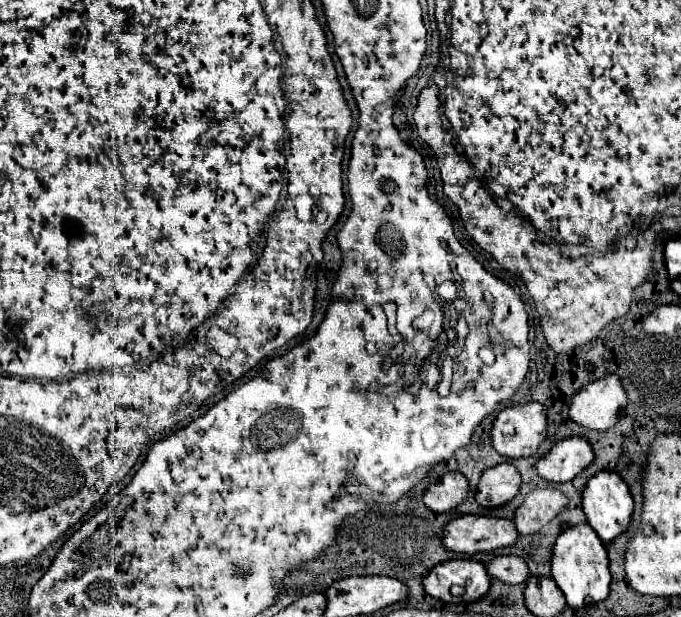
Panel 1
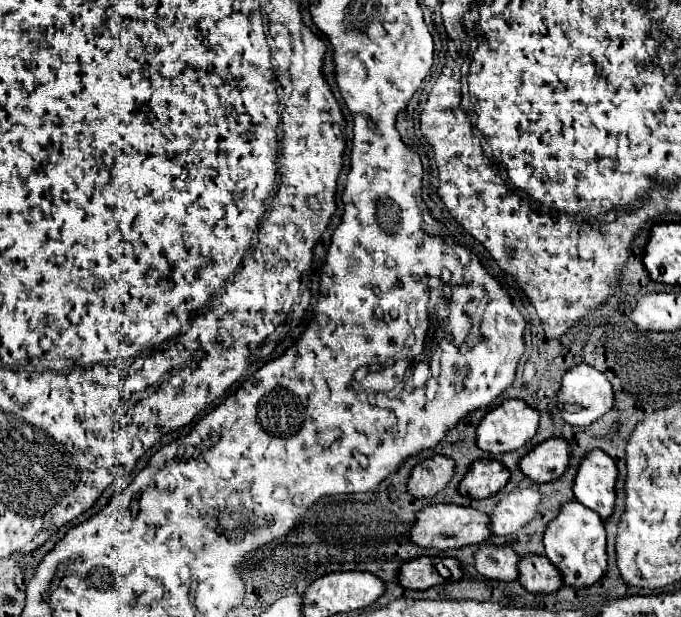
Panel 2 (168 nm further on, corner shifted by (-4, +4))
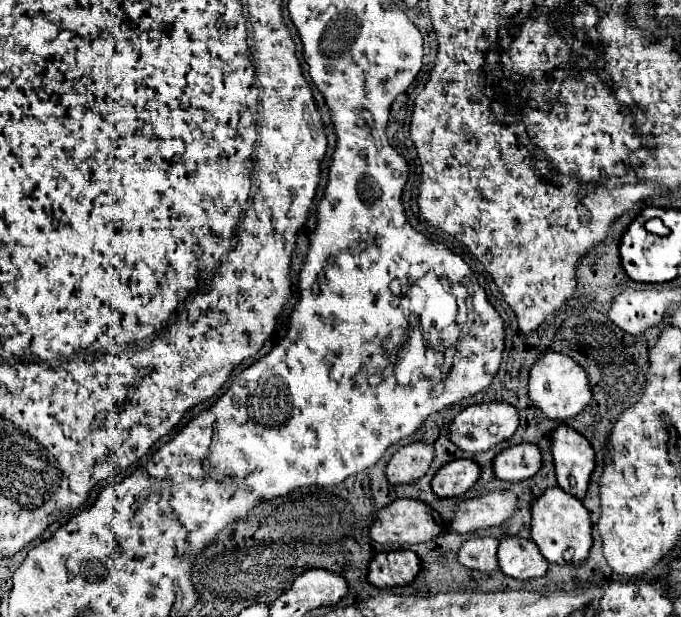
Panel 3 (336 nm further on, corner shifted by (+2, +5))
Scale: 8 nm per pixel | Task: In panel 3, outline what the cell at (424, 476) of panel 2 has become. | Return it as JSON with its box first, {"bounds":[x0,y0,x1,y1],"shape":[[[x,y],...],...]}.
{"bounds":[385,441,435,485],"shape":[[[421,441],[401,447],[387,463],[387,471],[385,471],[387,479],[393,485],[417,481],[431,467],[433,453],[435,453],[433,447],[429,443],[421,443]]]}

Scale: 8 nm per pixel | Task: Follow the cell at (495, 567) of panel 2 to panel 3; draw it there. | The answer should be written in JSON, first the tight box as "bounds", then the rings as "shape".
{"bounds":[459,537,497,571],"shape":[[[473,537],[467,539],[459,549],[459,563],[469,569],[495,571],[497,569],[497,539],[493,537]]]}

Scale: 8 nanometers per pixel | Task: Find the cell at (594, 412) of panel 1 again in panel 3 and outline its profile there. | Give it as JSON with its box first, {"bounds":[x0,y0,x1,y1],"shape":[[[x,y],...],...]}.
{"bounds":[529,351,591,421],"shape":[[[545,351],[529,369],[529,399],[531,403],[541,409],[549,419],[567,421],[581,413],[591,403],[591,387],[587,381],[587,373],[579,363],[575,363],[571,357],[557,353],[557,351]]]}

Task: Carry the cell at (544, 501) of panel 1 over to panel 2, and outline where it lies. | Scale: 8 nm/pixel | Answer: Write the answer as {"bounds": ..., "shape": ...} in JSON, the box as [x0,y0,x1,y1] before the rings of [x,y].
{"bounds":[491,486,543,536],"shape":[[[537,486],[517,488],[511,494],[505,494],[491,514],[493,534],[509,536],[511,532],[517,532],[527,522],[531,522],[537,514],[541,498],[543,496]]]}

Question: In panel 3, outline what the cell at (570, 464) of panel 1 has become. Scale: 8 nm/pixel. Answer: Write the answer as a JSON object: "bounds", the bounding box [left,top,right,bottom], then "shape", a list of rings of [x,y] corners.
{"bounds":[493,445,541,481],"shape":[[[515,445],[505,451],[501,451],[493,459],[493,475],[501,481],[525,481],[533,477],[539,471],[541,465],[541,453],[535,445]]]}

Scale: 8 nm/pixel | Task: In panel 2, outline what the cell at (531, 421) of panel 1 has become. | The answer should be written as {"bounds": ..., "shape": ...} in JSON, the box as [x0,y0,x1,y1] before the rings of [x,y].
{"bounds":[477,400,539,454],"shape":[[[505,400],[487,412],[477,426],[477,446],[489,454],[523,448],[537,434],[539,412],[525,400]]]}

